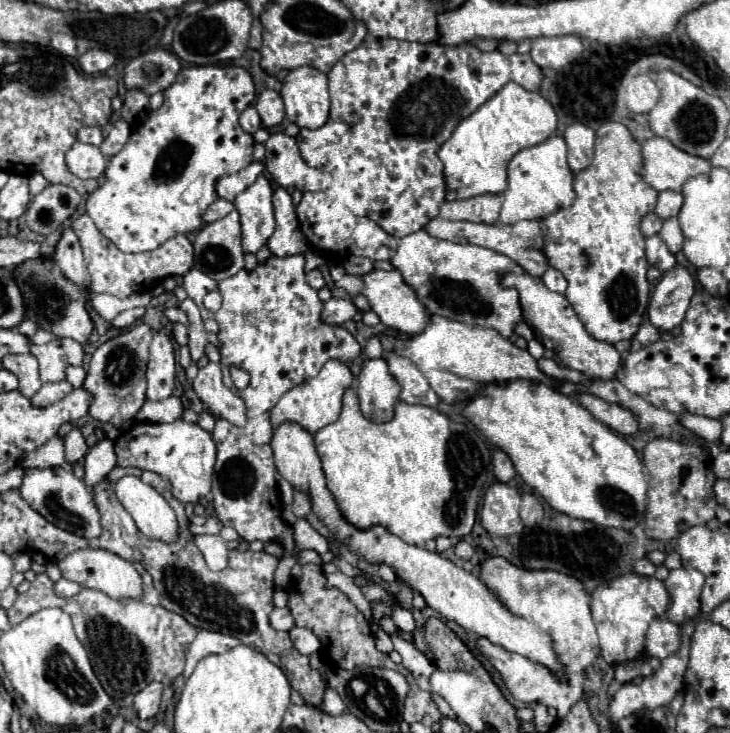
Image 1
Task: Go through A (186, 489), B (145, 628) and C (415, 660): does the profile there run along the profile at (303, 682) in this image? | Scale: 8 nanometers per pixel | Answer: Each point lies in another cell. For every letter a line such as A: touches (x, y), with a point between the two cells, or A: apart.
A: touches (168, 480)
B: touches (181, 615)
C: apart

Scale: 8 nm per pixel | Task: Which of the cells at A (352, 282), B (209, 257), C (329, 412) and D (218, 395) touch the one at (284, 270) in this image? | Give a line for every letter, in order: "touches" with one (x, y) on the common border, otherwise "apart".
A: apart
B: touches (213, 278)
C: touches (309, 378)
D: touches (229, 388)

